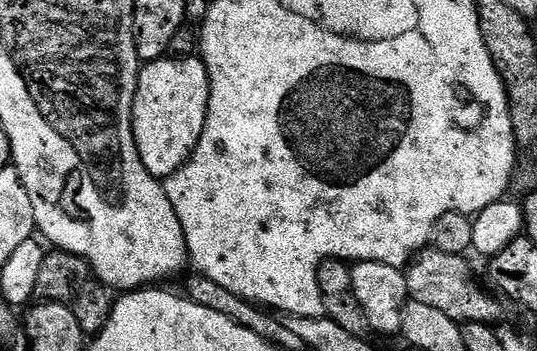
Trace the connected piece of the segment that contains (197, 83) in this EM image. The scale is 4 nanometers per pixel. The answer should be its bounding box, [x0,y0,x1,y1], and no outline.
[131,56,211,180]

